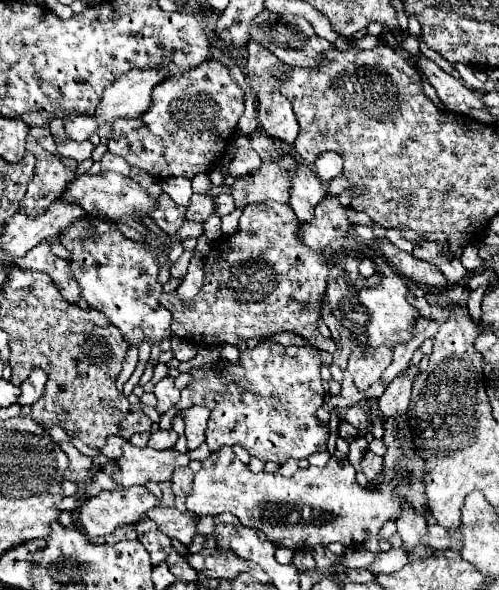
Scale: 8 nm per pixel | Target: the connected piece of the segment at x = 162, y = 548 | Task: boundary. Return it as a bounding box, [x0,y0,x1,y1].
[135,519,171,565]

